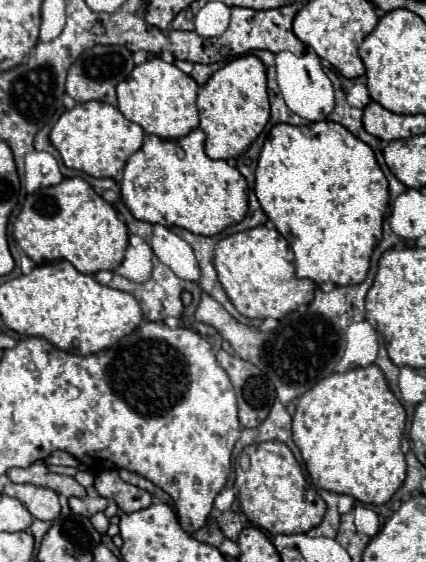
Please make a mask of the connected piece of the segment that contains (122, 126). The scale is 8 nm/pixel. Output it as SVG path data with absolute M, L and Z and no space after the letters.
M91 100L75 104L75 108L61 114L51 130L51 144L59 150L67 168L81 170L93 178L115 178L127 158L141 148L143 136L143 128L129 122L115 106Z

